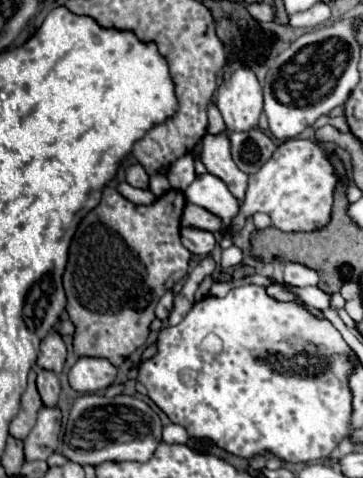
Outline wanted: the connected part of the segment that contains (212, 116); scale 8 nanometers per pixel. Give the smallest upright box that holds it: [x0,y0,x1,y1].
[207,103,227,135]

